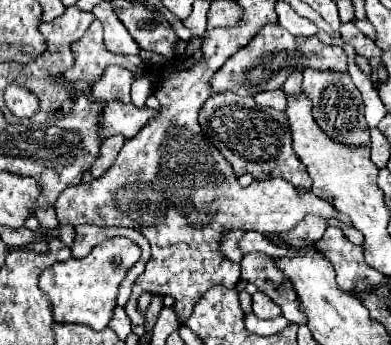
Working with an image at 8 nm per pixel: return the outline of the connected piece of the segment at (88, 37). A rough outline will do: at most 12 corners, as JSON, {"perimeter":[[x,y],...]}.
{"perimeter":[[93,22],[73,46],[69,82],[97,82],[109,54],[103,26]]}

